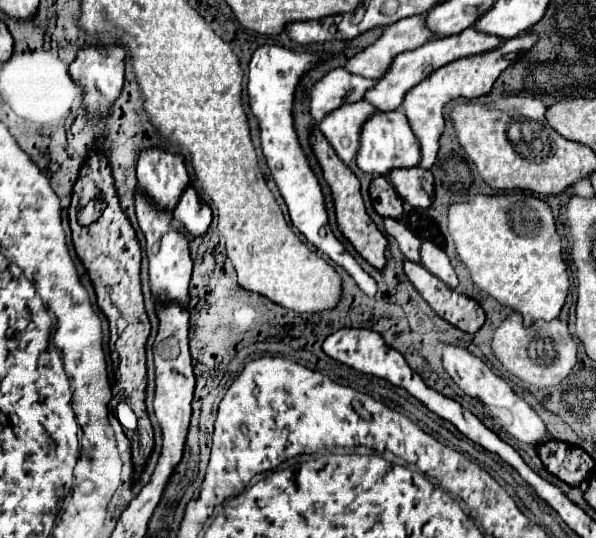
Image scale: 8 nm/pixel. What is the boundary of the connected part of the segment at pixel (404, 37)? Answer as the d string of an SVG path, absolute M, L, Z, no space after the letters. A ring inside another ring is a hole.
M424 16L402 18L386 26L384 34L374 44L352 56L344 64L344 68L352 74L376 80L388 70L388 64L396 54L404 50L414 50L422 46L428 38L432 38L432 32L426 30Z

